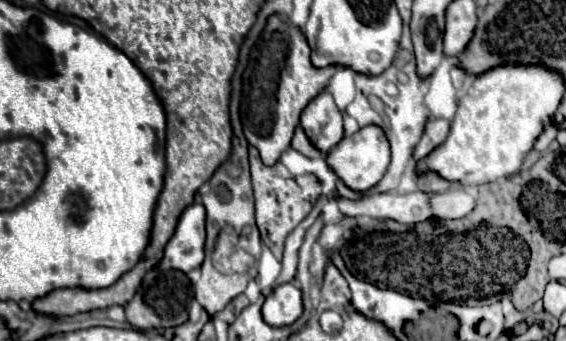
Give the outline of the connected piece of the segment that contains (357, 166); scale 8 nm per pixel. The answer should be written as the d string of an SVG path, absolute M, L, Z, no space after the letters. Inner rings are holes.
M366 126L362 130L358 130L352 136L342 138L328 154L326 154L326 162L330 166L330 170L354 192L362 194L370 188L374 188L382 176L386 174L386 168L390 164L390 146L388 140L384 136L384 132L380 128L374 126Z

